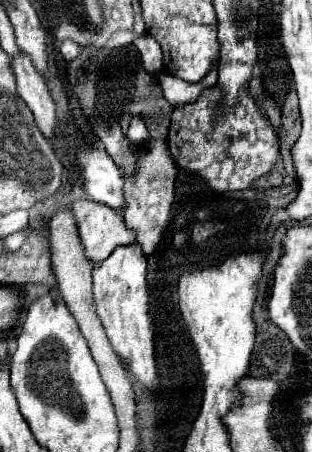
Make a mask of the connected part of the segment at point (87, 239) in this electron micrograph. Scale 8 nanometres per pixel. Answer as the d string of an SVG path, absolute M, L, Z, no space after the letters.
M80 198L74 200L70 208L76 216L86 256L92 262L108 258L110 250L120 244L132 244L136 238L136 234L132 234L132 230L124 224L122 214L118 214L110 206Z

